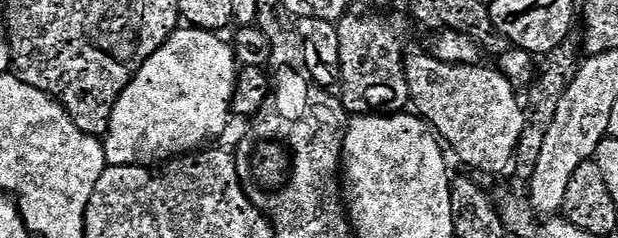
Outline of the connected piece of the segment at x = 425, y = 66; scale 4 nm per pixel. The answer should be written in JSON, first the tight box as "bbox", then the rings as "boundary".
{"bbox":[406,51,527,173],"boundary":[[[425,51],[414,57],[413,54],[406,56],[409,100],[412,108],[432,126],[436,136],[457,152],[463,164],[481,173],[501,173],[514,164],[527,114],[519,97],[517,101],[514,82],[500,68],[484,69],[483,66],[481,63],[443,63]]]}

